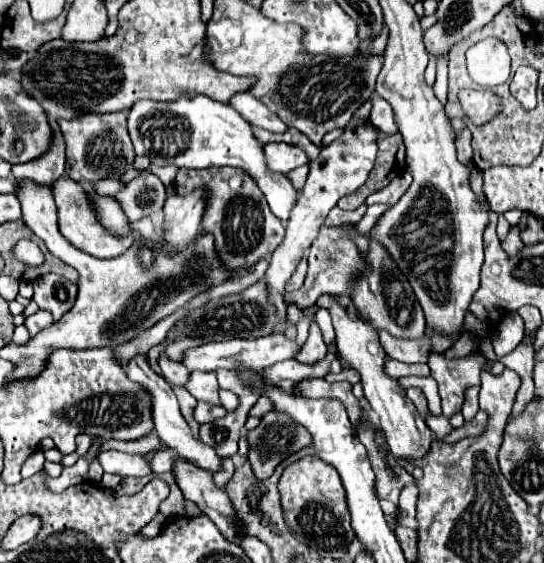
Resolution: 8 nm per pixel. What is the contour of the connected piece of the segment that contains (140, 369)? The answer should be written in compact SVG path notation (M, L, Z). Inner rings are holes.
M139 353L139 355L135 355L135 357L127 363L127 377L129 377L131 381L139 383L139 385L145 389L145 393L149 393L151 405L153 405L153 423L155 423L155 431L157 431L159 439L165 441L165 445L173 447L183 459L187 459L187 461L199 465L201 469L219 471L219 469L221 469L221 459L217 457L217 453L215 453L211 447L207 447L207 445L203 445L201 441L193 439L191 429L189 429L187 421L185 421L183 415L181 415L181 409L179 409L177 397L175 397L175 393L173 393L173 387L165 381L163 375L159 375L159 373L153 371L153 367L149 365L147 355L141 355L141 353Z

